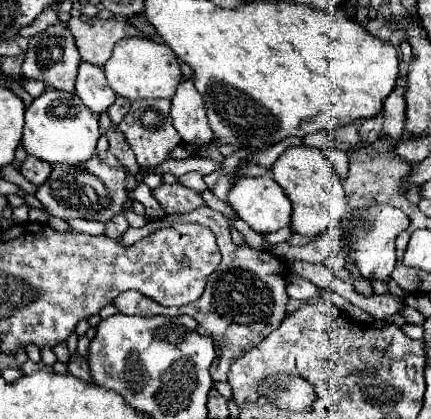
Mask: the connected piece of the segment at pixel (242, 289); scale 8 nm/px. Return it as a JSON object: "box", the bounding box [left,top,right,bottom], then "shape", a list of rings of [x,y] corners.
{"box":[112,206,288,380],"shape":[[[208,206],[196,208],[196,210],[186,212],[186,214],[166,216],[166,218],[154,220],[148,226],[142,228],[128,228],[122,234],[122,244],[138,242],[158,228],[166,228],[174,222],[188,222],[188,220],[208,226],[216,236],[216,242],[218,242],[218,248],[220,248],[220,254],[222,254],[222,262],[220,262],[218,270],[208,278],[208,286],[206,286],[204,294],[200,296],[200,300],[186,304],[186,306],[180,306],[180,308],[168,308],[168,306],[156,304],[152,298],[136,292],[136,290],[126,290],[120,296],[116,296],[112,304],[118,308],[120,314],[138,314],[138,316],[188,314],[188,316],[192,316],[200,324],[200,328],[206,334],[210,334],[216,342],[218,360],[210,368],[212,380],[226,380],[230,366],[244,352],[248,352],[252,346],[256,346],[260,340],[264,340],[272,330],[276,330],[280,326],[280,322],[284,320],[284,306],[288,302],[286,280],[284,280],[286,278],[286,266],[278,256],[262,254],[260,250],[254,250],[254,248],[248,248],[248,246],[234,246],[232,238],[230,238],[228,220],[224,216],[220,216],[220,212],[216,212]]]}

